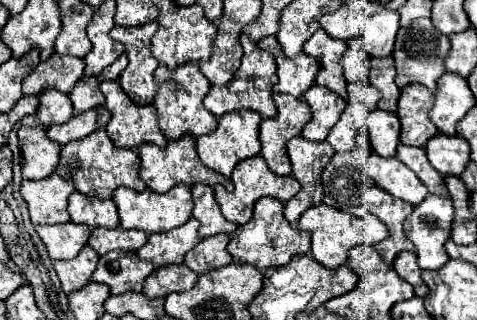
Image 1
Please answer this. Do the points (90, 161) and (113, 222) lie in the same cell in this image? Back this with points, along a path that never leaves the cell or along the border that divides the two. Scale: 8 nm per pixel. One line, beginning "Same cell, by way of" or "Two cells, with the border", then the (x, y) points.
Two cells, with the border (75, 191), (81, 192), (81, 194), (86, 194), (87, 196), (98, 198), (99, 200), (112, 199)

